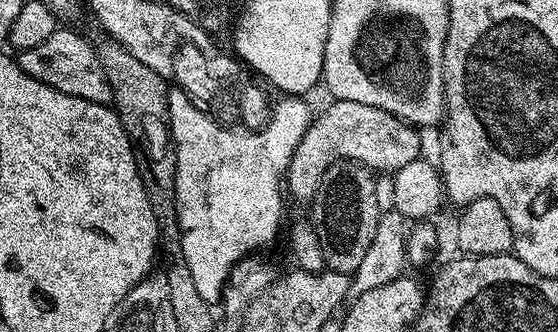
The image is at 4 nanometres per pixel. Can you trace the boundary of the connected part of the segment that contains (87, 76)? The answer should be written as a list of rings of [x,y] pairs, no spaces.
[[[56,27],[45,42],[36,48],[25,48],[18,53],[17,59],[21,70],[29,74],[29,78],[37,78],[45,82],[45,86],[53,86],[53,90],[61,90],[61,94],[69,94],[77,98],[85,98],[89,102],[111,104],[111,87],[105,78],[105,70],[101,70],[98,51],[83,36],[74,32],[74,27]]]

